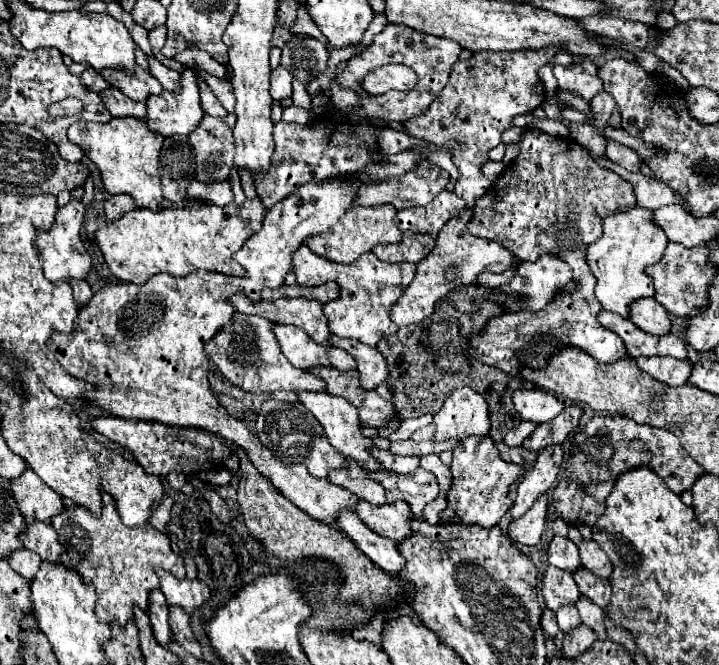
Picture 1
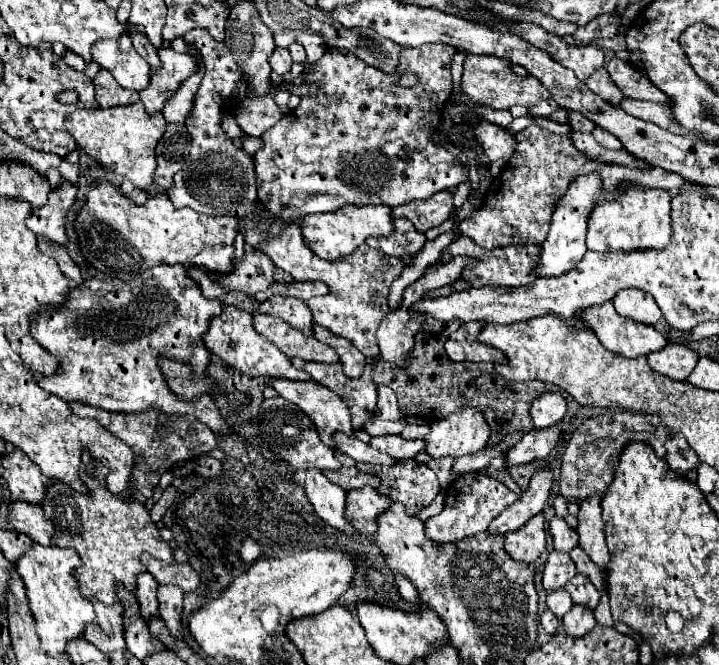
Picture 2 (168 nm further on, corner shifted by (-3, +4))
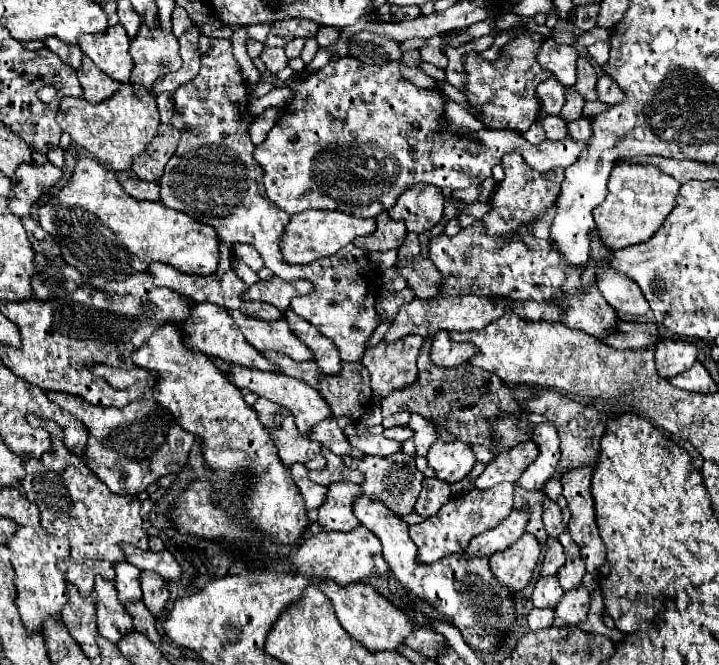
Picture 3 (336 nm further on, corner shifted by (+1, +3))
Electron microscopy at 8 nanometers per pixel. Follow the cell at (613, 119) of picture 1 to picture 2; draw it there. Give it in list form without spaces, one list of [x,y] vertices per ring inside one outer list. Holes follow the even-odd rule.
[[[599,68],[599,70],[591,76],[591,80],[587,80],[585,84],[587,84],[597,96],[601,96],[603,100],[607,100],[609,104],[619,106],[621,100],[623,100],[623,92],[617,88],[617,84],[611,80],[611,76],[609,76],[609,72],[607,72],[605,68]]]

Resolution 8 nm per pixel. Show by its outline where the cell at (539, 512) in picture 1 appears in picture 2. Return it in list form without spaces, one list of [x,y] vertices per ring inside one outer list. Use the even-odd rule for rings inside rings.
[[[535,514],[523,528],[505,534],[505,550],[517,562],[533,562],[545,550],[545,516]]]

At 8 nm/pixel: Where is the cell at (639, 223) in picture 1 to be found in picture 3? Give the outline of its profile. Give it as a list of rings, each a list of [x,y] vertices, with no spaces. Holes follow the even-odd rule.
[[[623,159],[615,165],[609,177],[609,193],[605,201],[595,207],[593,217],[599,229],[599,237],[611,251],[643,243],[653,237],[653,233],[663,225],[665,217],[675,207],[675,197],[681,183],[671,175],[659,171],[651,163],[633,163]]]

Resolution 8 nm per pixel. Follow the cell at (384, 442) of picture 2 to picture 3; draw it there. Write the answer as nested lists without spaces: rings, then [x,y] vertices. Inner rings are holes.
[[[353,433],[347,437],[353,447],[357,447],[365,455],[393,455],[401,451],[401,443],[391,441],[383,435],[373,435],[373,433]]]

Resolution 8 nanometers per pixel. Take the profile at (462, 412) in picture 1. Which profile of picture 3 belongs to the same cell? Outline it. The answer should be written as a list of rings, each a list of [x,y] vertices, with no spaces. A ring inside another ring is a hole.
[[[437,439],[427,453],[427,461],[439,481],[455,485],[469,475],[477,459],[471,447],[463,441],[457,439],[453,443],[443,443]]]

